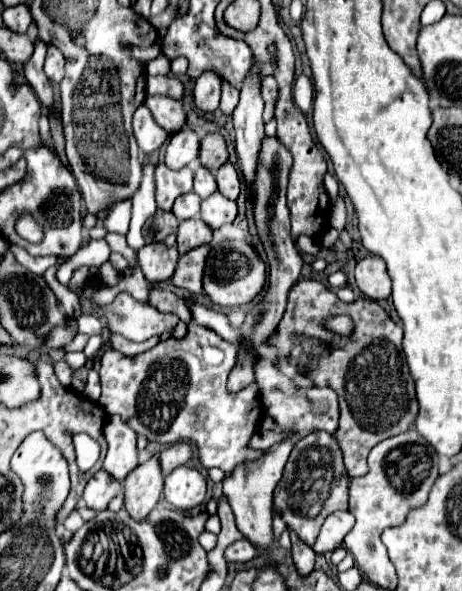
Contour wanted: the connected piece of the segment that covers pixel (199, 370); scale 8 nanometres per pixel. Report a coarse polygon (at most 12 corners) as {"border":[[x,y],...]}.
{"border":[[193,321],[135,357],[105,347],[99,403],[233,473],[263,417],[227,393],[235,345]]}

